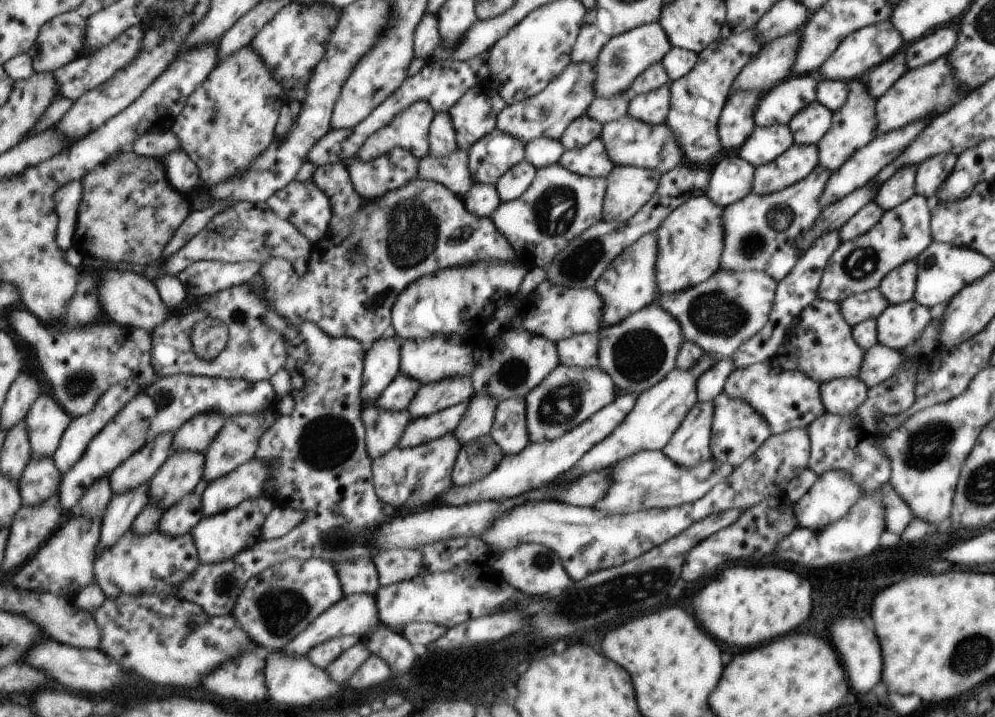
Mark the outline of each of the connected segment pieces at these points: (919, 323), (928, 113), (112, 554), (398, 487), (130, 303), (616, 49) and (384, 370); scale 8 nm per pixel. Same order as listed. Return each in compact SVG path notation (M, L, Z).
M913 299L888 305L877 319L878 344L889 349L903 349L912 344L930 322L929 312Z
M945 56L937 62L925 64L917 70L906 71L879 99L874 102L874 120L878 134L902 128L912 121L927 119L945 113L951 106L961 101L969 91L957 90L947 68Z
M132 530L116 546L99 555L94 572L105 596L158 595L178 597L182 585L200 568L200 557L191 533L170 538L160 530L139 537Z
M447 432L447 434L443 436L439 436L435 440L431 440L429 443L420 444L419 446L414 446L413 448L399 448L393 447L387 454L383 454L383 456L379 456L379 458L375 458L375 460L370 462L370 471L371 478L374 486L375 495L379 498L379 501L383 502L383 504L391 506L394 509L394 512L397 514L408 514L408 513L417 513L424 508L429 508L430 506L434 506L436 501L445 493L451 486L453 486L453 470L454 464L457 462L458 452L461 450L462 445L459 444L459 440L453 436L453 432Z
M109 268L105 270L107 278L103 280L103 310L107 318L117 321L123 326L143 328L152 333L159 324L163 324L169 318L170 308L165 304L162 296L157 292L154 284L144 273L137 274L129 270L118 270Z
M657 21L640 25L610 39L592 63L595 76L594 96L613 99L615 96L629 92L635 78L639 77L647 68L661 62L670 48L669 38Z
M393 334L365 348L362 359L361 404L371 404L401 370L403 340Z

